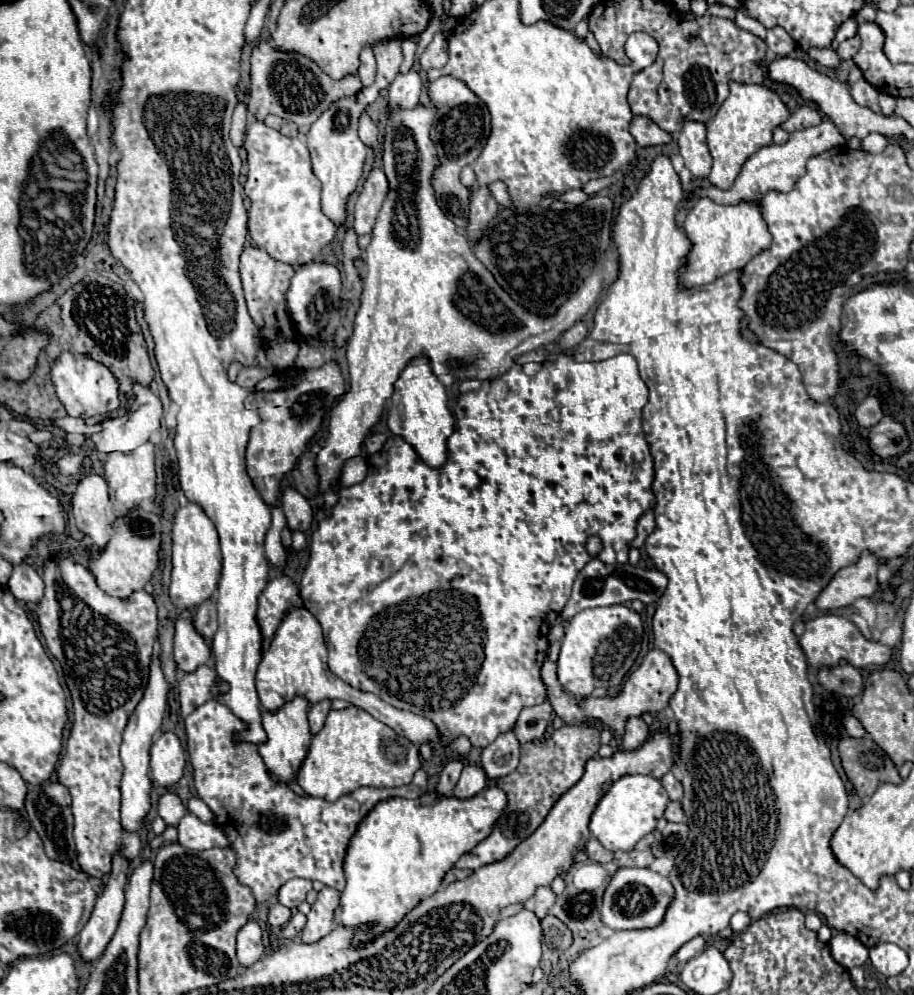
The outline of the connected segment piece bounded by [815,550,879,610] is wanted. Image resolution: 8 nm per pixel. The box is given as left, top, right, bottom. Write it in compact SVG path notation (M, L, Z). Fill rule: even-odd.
M863 550L855 564L841 568L825 586L825 590L815 600L817 608L837 610L843 606L851 606L857 598L871 598L879 590L877 568L879 558L871 550Z

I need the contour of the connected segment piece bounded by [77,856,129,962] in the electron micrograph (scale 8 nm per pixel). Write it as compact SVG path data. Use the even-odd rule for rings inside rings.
M123 856L113 858L111 878L103 888L101 896L97 898L97 904L89 922L79 932L77 950L83 962L95 962L105 952L107 944L111 942L117 930L123 904L125 904L123 888L127 884L127 876L125 876L127 868L129 868L129 862Z

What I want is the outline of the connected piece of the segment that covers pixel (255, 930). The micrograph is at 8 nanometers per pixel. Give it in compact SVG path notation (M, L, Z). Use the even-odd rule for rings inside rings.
M249 920L237 934L237 960L241 966L251 966L263 956L261 928L255 920Z

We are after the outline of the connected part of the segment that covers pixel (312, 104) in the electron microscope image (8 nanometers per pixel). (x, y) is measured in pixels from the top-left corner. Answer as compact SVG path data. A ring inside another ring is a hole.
M261 42L251 54L251 88L249 88L249 112L263 120L267 114L275 114L293 120L301 134L307 134L309 126L341 96L359 92L363 84L357 74L347 74L341 80L329 78L315 62L295 52L279 52L269 42Z

